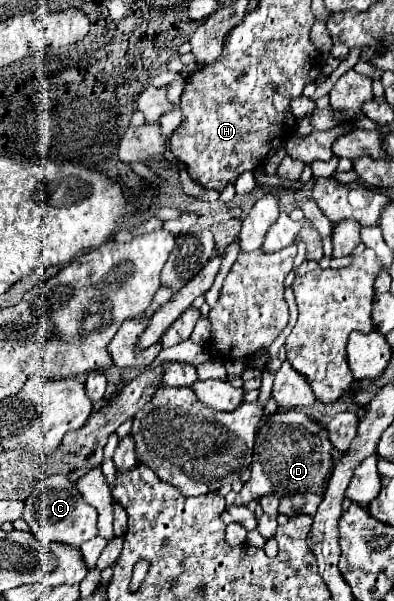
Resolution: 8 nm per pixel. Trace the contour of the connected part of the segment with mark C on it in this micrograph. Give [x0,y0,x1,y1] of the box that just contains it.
[22,474,98,548]

